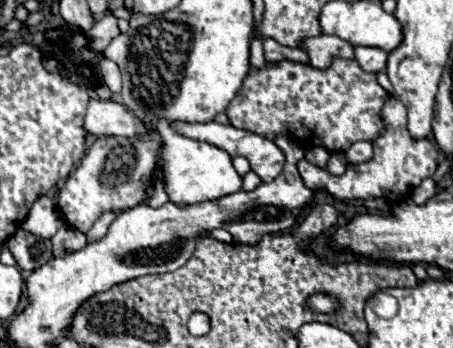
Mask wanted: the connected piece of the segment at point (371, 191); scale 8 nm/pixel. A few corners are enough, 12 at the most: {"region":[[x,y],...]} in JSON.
{"region":[[391,98],[373,160],[333,176],[301,160],[311,190],[341,200],[403,200],[437,170],[437,146],[415,140]]}

